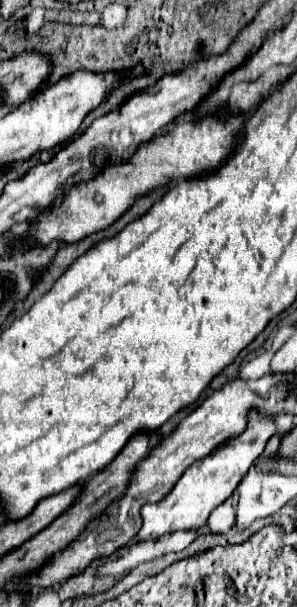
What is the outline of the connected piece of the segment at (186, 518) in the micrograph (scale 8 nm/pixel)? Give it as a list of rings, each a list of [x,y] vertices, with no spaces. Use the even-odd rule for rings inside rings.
[[[252,413],[252,417],[248,419],[248,429],[244,429],[244,433],[228,439],[224,445],[218,445],[214,453],[192,463],[162,501],[154,505],[148,503],[142,507],[144,525],[132,543],[145,540],[144,537],[162,537],[166,533],[174,533],[180,529],[200,529],[202,525],[206,525],[210,513],[232,497],[242,477],[264,453],[268,439],[274,435],[278,435],[278,423],[272,421],[270,417],[260,417],[260,413]]]

